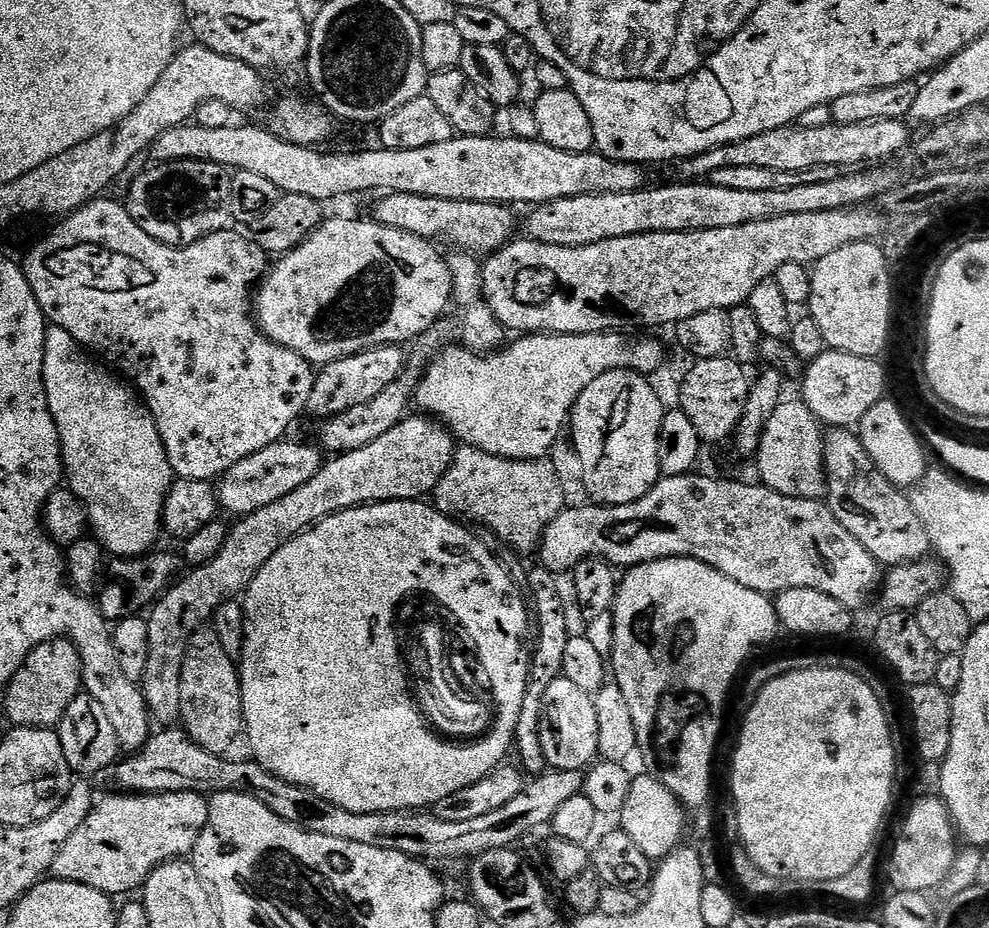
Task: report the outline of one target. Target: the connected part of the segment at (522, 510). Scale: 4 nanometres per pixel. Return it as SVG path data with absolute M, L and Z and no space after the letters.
M464 446L461 449L461 452L459 449L453 455L452 463L440 477L440 483L437 484L434 493L435 507L449 514L468 511L470 515L477 516L494 535L501 536L513 549L535 549L549 521L566 507L564 492L560 489L560 480L556 477L555 470L544 464L548 462L540 458L508 459L505 456L484 452L481 448Z

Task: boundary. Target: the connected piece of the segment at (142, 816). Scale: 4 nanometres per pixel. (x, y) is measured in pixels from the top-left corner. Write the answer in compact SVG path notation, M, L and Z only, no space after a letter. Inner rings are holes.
M138 792L123 794L100 794L91 801L88 814L61 844L58 858L52 861L49 875L53 879L74 880L84 883L100 892L118 896L143 887L153 869L163 863L166 857L187 855L200 836L200 828L209 818L208 808L128 808L132 799L164 800L160 792Z

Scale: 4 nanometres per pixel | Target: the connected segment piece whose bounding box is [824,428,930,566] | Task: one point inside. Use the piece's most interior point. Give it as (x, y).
(870, 508)

